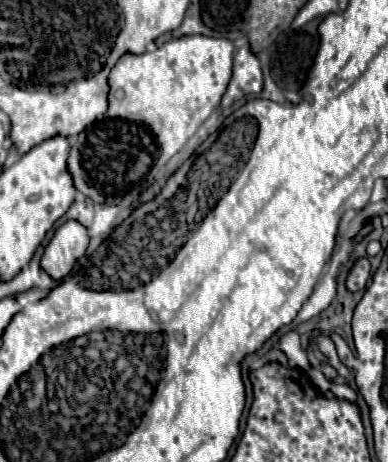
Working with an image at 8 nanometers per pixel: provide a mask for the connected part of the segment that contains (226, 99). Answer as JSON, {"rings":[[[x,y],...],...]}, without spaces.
{"rings":[[[241,48],[233,58],[233,78],[221,100],[221,110],[229,108],[233,102],[247,94],[257,94],[263,90],[263,74],[257,56],[247,48]]]}

